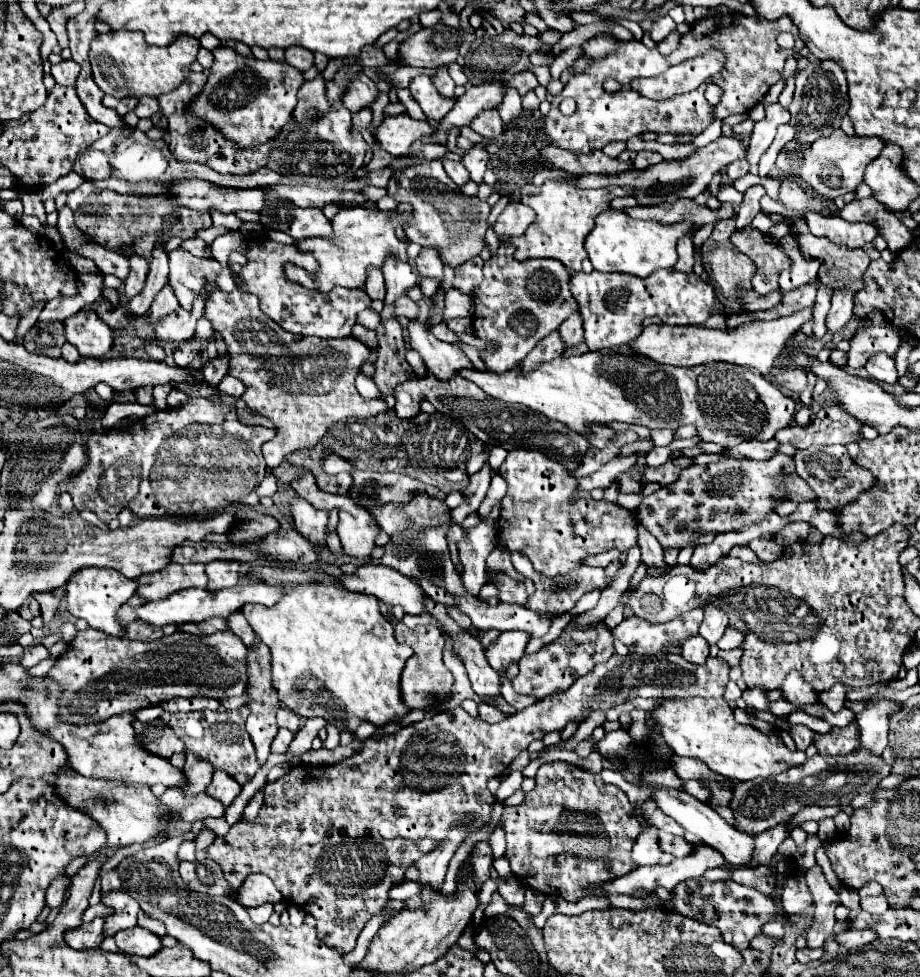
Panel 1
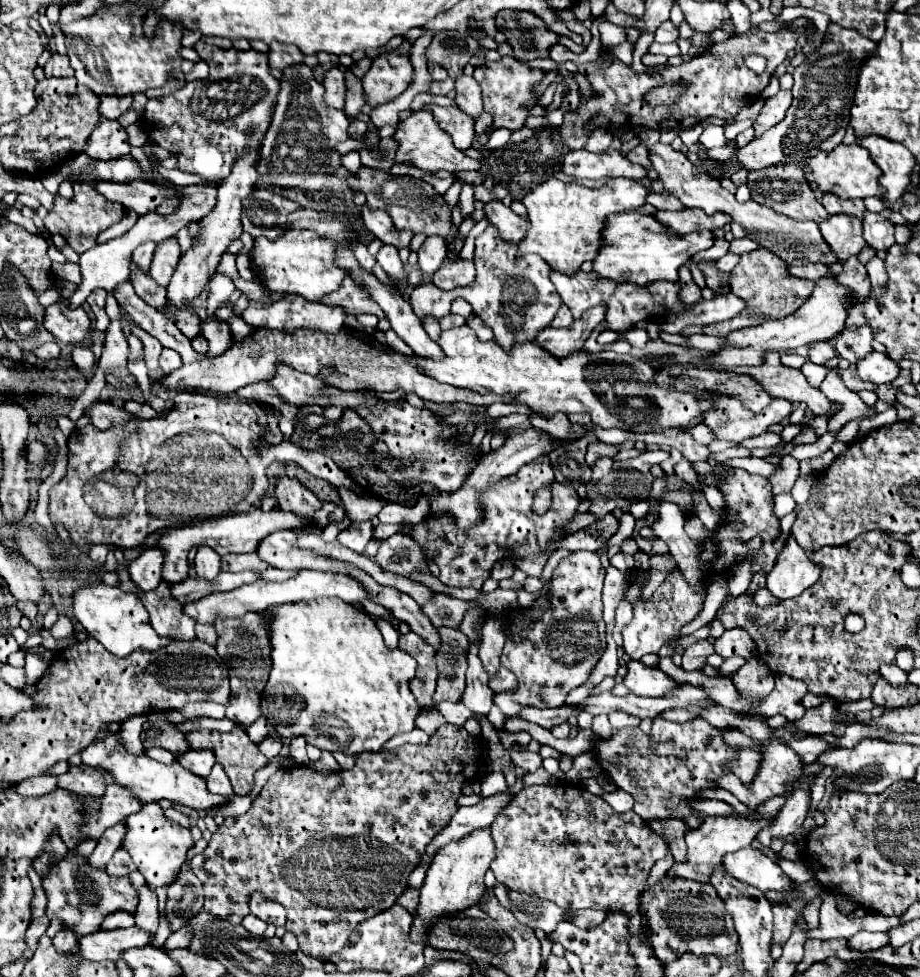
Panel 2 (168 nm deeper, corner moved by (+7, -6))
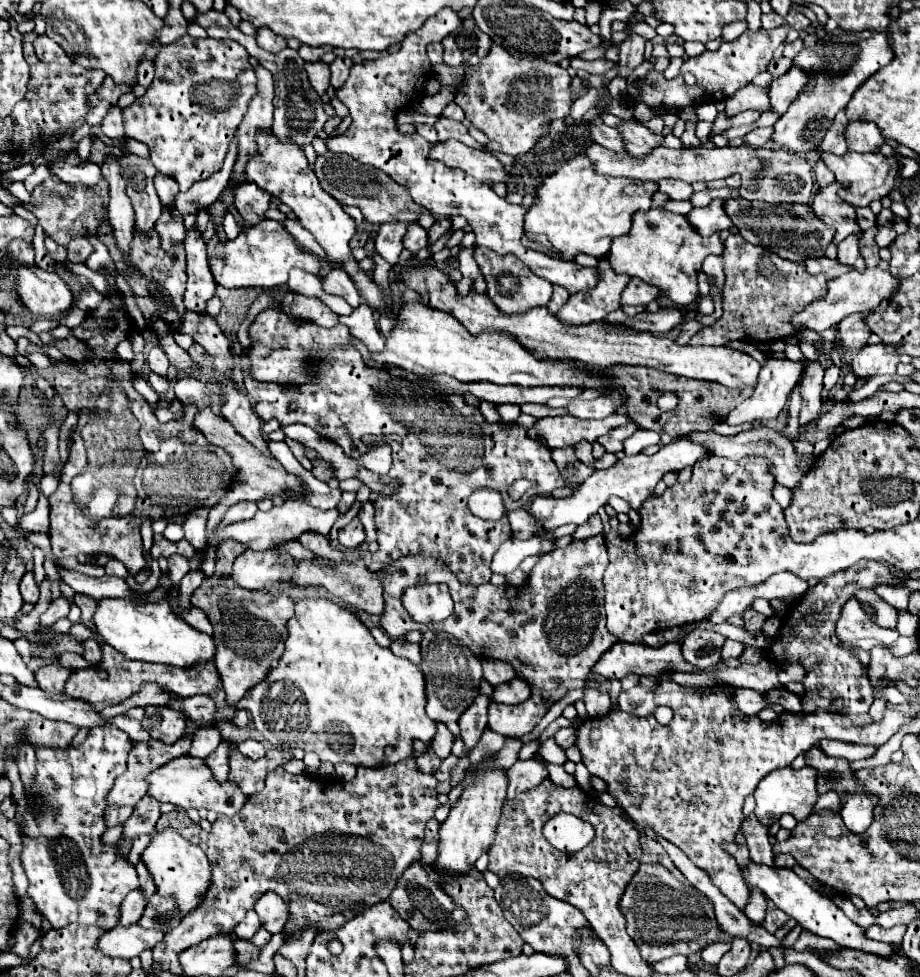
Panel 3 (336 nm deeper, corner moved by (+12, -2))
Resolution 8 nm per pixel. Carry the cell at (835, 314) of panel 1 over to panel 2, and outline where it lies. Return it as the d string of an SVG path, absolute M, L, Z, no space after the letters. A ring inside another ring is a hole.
M857 256L849 258L845 264L843 264L843 272L835 278L839 284L847 286L853 290L855 298L857 300L865 300L871 292L871 282L869 282L869 274L865 270L865 266L859 262Z

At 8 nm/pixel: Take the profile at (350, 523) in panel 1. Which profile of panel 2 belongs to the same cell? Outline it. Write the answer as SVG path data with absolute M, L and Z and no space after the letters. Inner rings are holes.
M353 522L347 530L339 532L337 540L339 540L343 546L347 546L347 548L359 552L359 554L363 554L367 544L371 540L371 536L373 536L373 524L371 524L371 522ZM363 524L369 524L369 533L368 536L365 536L366 538L359 538L357 530L359 530L359 526L363 526Z

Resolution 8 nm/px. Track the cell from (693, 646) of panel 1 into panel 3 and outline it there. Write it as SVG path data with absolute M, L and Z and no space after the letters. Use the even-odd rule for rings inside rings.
M694 630L682 642L684 658L698 668L710 668L720 662L720 648L724 644L724 636L708 630Z

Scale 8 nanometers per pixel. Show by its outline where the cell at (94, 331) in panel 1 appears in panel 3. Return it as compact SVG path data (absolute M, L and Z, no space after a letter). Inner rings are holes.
M40 268L18 270L16 290L24 306L38 318L52 320L74 306L74 296L68 284L58 276Z

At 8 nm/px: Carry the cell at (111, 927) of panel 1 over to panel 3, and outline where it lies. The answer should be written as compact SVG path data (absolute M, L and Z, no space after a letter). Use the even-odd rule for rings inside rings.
M114 724L96 726L88 734L80 748L64 750L36 750L36 780L34 794L38 798L38 810L26 812L26 838L22 850L22 864L30 880L28 896L34 900L38 912L60 930L68 924L92 924L102 930L110 930L118 924L118 910L128 892L138 890L136 868L116 852L116 844L102 844L104 826L104 798L112 788L112 782L126 772L126 760L134 748L130 736Z

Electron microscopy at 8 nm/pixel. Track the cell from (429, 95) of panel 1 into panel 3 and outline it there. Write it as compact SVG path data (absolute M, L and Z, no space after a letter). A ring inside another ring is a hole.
M440 116L438 122L434 124L436 132L438 132L438 140L448 140L448 138L456 138L460 140L462 144L470 146L470 148L482 148L470 134L468 130L462 126L462 122L456 122L456 120L450 120L450 118L444 118Z

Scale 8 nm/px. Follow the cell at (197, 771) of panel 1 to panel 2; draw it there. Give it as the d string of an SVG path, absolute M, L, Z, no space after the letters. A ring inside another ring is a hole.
M191 748L185 754L181 754L177 760L185 768L189 768L193 774L205 778L209 774L209 770L213 768L213 764L215 764L215 754L213 754L213 750L193 750Z

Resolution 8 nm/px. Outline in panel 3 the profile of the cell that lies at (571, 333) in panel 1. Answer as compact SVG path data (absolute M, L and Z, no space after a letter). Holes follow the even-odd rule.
M554 286L554 296L552 296L552 300L548 302L548 310L552 312L552 314L558 314L558 310L568 302L568 294L564 294L564 290L560 290L560 286Z

